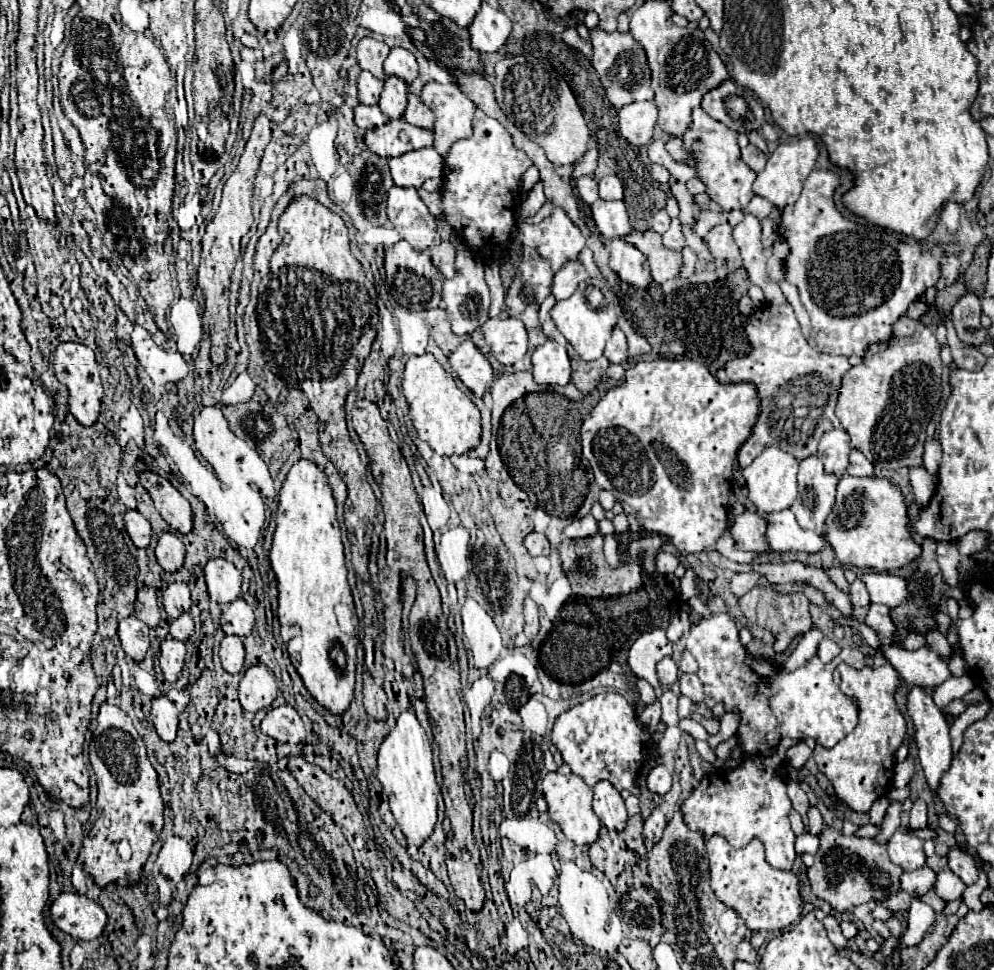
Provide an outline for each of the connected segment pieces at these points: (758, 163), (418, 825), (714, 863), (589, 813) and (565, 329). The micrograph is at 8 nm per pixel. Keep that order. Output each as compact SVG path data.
M749 144L747 148L743 148L743 150L741 150L741 154L743 154L743 160L745 160L745 164L747 164L751 170L755 170L755 172L761 172L761 170L765 168L767 154L765 154L765 152L761 152L757 146Z
M407 710L397 718L397 726L389 732L379 748L377 764L377 778L389 798L389 808L407 842L419 848L431 836L437 822L439 784L435 780L431 744L427 742L425 730L417 722L413 710Z
M711 836L707 840L707 854L715 896L733 908L749 930L785 930L801 916L803 900L799 896L799 878L791 870L775 870L769 866L761 840L751 840L745 848L733 848L723 836Z
M549 772L543 778L543 794L549 804L549 818L559 824L561 832L565 834L567 840L575 844L593 844L599 838L599 818L595 816L591 802L593 802L593 790L575 774L559 774L559 772Z
M581 282L577 286L577 290L573 292L573 296L565 298L565 300L559 300L553 308L551 308L551 318L553 322L557 324L559 332L567 338L567 342L575 348L575 352L583 358L583 360L597 360L601 358L603 354L603 348L605 348L605 342L609 340L613 328L615 328L615 320L617 320L617 314L615 314L615 308L609 304L605 308L599 308L599 310L593 310L589 308L587 304L587 298L585 298L585 288L589 286L589 282Z

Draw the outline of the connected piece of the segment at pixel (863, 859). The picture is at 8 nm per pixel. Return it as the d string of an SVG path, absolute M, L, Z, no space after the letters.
M829 826L821 832L821 846L815 854L815 864L807 870L813 894L839 912L847 912L853 906L875 898L885 900L891 892L899 890L901 874L903 868L889 860L885 844L877 844L871 838L843 836L839 830Z

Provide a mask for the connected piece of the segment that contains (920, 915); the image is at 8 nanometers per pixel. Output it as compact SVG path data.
M915 896L913 902L911 902L911 906L909 906L907 926L905 926L905 930L903 930L901 938L899 938L901 948L905 948L905 946L917 946L917 944L923 940L927 928L929 928L933 922L935 922L935 912L933 912L933 908L931 908L929 904L925 904L925 902L921 902L921 900Z

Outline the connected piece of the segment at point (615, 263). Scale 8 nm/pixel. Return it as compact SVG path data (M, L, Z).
M615 238L609 246L611 250L611 260L609 266L611 270L627 284L637 286L637 288L647 288L651 282L651 272L645 254L641 254L637 248L627 244L621 238Z

